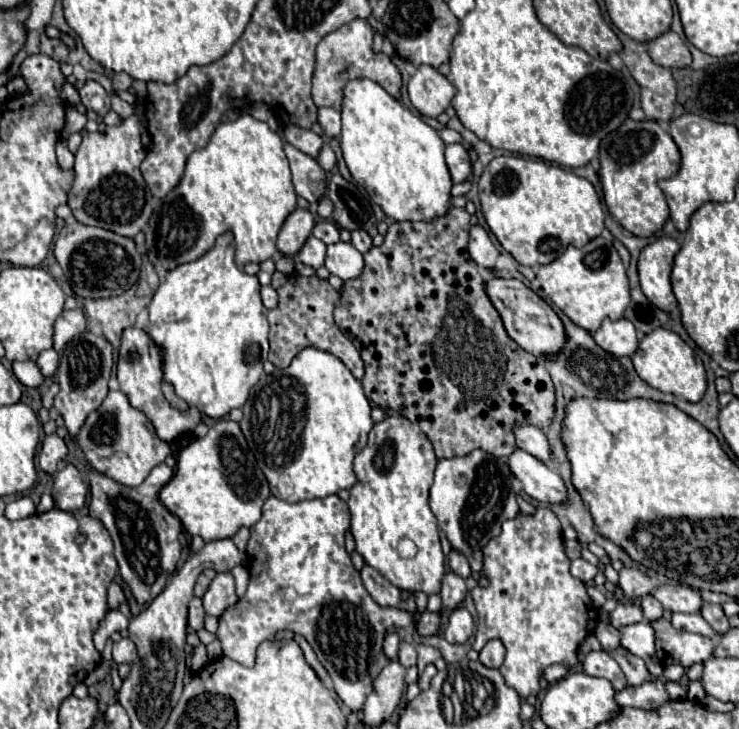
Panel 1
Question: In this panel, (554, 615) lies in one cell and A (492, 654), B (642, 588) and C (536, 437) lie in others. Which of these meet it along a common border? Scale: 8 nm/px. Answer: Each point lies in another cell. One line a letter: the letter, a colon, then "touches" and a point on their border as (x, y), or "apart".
A: touches (502, 644)
B: apart
C: apart

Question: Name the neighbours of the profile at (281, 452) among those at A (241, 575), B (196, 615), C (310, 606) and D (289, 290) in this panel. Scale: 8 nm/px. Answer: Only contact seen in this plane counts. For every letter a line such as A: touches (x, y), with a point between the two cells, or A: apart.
A: apart
B: apart
C: touches (301, 500)
D: touches (329, 353)

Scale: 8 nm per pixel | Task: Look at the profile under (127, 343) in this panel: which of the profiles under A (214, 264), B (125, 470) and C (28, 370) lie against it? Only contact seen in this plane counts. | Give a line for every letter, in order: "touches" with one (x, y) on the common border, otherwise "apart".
A: touches (161, 369)
B: touches (144, 416)
C: apart

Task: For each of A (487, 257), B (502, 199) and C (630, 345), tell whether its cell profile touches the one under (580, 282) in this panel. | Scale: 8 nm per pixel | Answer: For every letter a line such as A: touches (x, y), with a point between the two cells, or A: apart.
A: apart
B: touches (566, 249)
C: touches (604, 319)

